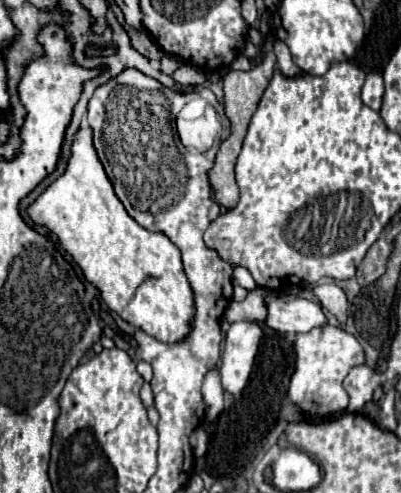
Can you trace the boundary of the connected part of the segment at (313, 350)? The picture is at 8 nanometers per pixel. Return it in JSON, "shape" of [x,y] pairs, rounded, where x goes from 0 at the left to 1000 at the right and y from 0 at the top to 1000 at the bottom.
{"shape":[[[796,663],[781,667],[771,675],[751,675],[741,680],[736,692],[736,757],[726,765],[721,777],[721,809],[731,817],[741,817],[751,826],[756,838],[766,842],[796,842],[796,846],[815,846],[815,842],[835,842],[835,838],[855,838],[870,822],[870,801],[855,785],[855,769],[865,765],[865,757],[910,736],[910,716],[905,704],[895,700],[895,692],[845,667],[845,663]]]}

